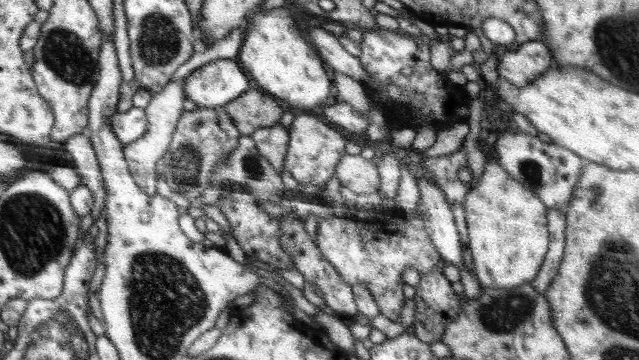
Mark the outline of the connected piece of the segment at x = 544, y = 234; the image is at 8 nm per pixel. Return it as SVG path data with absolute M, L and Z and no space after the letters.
M491 146L492 156L491 161L487 161L485 164L484 173L478 182L478 185L472 186L468 195L465 195L465 219L467 220L467 233L469 240L469 248L473 258L473 272L482 287L490 288L514 288L525 283L530 283L532 279L536 278L541 270L542 263L545 260L546 253L548 253L548 229L546 228L546 206L544 203L521 181L514 179L509 175L508 171L497 160L497 152L495 152L494 146Z

